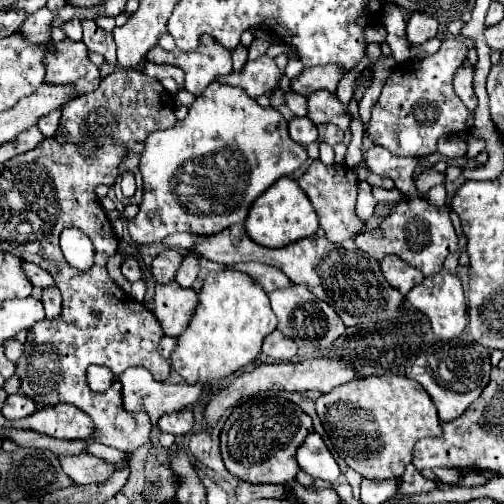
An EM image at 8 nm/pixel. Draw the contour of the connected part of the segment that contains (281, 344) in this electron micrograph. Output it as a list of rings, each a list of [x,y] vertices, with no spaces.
[[[275,330],[263,340],[263,354],[273,360],[287,362],[297,354],[297,344],[291,338],[283,336],[279,330]]]

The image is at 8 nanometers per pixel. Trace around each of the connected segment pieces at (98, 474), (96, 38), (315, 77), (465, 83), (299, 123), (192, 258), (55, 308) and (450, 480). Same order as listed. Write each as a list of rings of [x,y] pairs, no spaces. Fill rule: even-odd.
[[[87,452],[75,454],[75,456],[59,456],[63,472],[75,482],[75,484],[91,484],[91,482],[103,482],[111,472],[115,472],[115,466],[91,456]]]
[[[83,20],[83,44],[89,52],[103,54],[109,64],[115,62],[115,42],[113,34],[101,30],[95,20]]]
[[[327,64],[327,66],[311,66],[305,68],[299,78],[293,80],[293,92],[299,92],[303,96],[313,94],[317,90],[337,90],[339,80],[343,78],[343,68],[339,64]]]
[[[465,58],[465,62],[457,68],[455,78],[453,78],[455,94],[463,100],[463,104],[469,110],[475,110],[477,108],[477,96],[473,92],[473,74],[475,74],[475,66],[469,64],[469,60]]]
[[[293,118],[289,120],[289,136],[297,144],[311,144],[317,140],[317,126],[309,118]]]
[[[193,250],[179,266],[179,272],[175,274],[175,282],[183,286],[193,286],[193,282],[197,280],[197,274],[199,274],[199,254]]]
[[[57,288],[43,290],[43,306],[47,320],[55,320],[61,316],[61,292]]]
[[[435,468],[433,472],[437,479],[441,480],[446,484],[455,484],[457,480],[461,480],[463,478],[463,474],[461,474],[461,470],[456,468]]]

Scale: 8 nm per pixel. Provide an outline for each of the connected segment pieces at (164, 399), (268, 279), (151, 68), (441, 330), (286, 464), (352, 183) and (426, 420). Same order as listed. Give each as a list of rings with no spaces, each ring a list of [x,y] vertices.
[[[130,367],[123,372],[123,388],[121,388],[121,400],[123,400],[123,408],[131,414],[137,414],[137,412],[147,412],[149,418],[151,418],[151,424],[157,426],[157,420],[163,416],[163,414],[169,414],[169,412],[177,412],[177,410],[183,410],[185,406],[193,404],[199,396],[201,396],[201,390],[203,390],[203,384],[165,384],[165,382],[157,382],[147,370],[143,367]]]
[[[241,262],[241,264],[233,264],[227,266],[229,270],[237,270],[247,274],[251,280],[255,280],[265,292],[273,292],[277,288],[285,288],[291,286],[291,280],[287,280],[287,276],[275,268],[275,266],[267,266],[261,262]]]
[[[147,64],[143,68],[145,76],[153,76],[155,80],[165,80],[165,78],[173,78],[179,84],[179,90],[185,90],[185,78],[183,78],[183,70],[171,64]]]
[[[445,268],[441,272],[437,272],[435,276],[425,278],[425,282],[421,282],[419,286],[415,286],[409,292],[407,298],[415,308],[419,308],[423,314],[427,314],[431,328],[435,332],[435,336],[439,340],[449,340],[449,338],[457,338],[459,334],[463,334],[463,330],[467,328],[467,300],[463,294],[463,286],[457,274],[449,274]]]
[[[255,396],[235,406],[221,428],[221,456],[227,470],[249,484],[289,484],[299,472],[295,450],[313,430],[311,418],[293,402]]]
[[[315,160],[309,170],[299,178],[299,186],[303,188],[303,192],[309,196],[317,216],[319,216],[319,224],[325,230],[327,240],[331,242],[343,242],[347,238],[351,238],[353,234],[357,234],[363,226],[363,222],[357,218],[355,214],[355,200],[357,200],[357,174],[353,168],[349,166],[325,166],[319,160]]]
[[[369,376],[347,382],[343,386],[333,388],[329,394],[321,394],[315,400],[315,410],[337,454],[347,462],[349,468],[353,468],[355,472],[359,472],[363,478],[369,480],[385,480],[401,476],[405,466],[411,462],[415,442],[427,436],[441,436],[443,432],[431,396],[423,390],[419,382],[409,380],[407,376]]]

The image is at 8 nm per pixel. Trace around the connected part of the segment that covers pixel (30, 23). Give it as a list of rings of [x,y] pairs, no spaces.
[[[41,8],[41,10],[29,14],[27,20],[23,22],[23,28],[19,28],[19,30],[29,40],[35,40],[35,42],[43,42],[45,40],[47,42],[47,40],[51,40],[53,18],[55,18],[55,12],[51,12],[49,8]]]

